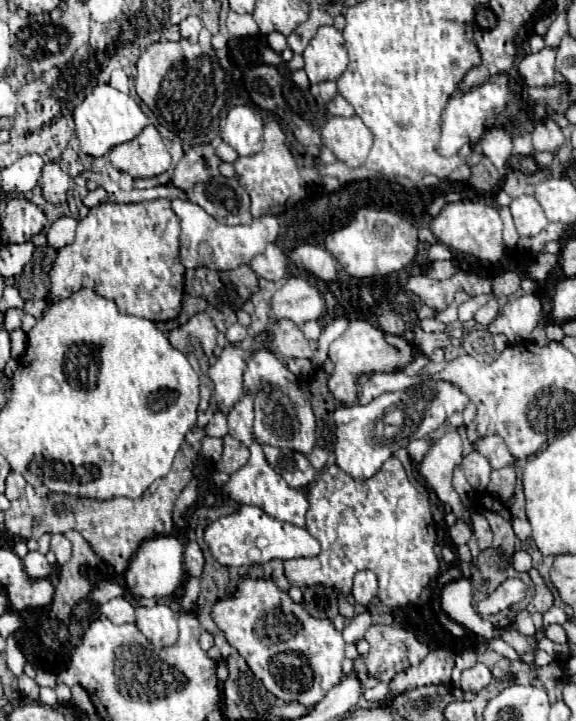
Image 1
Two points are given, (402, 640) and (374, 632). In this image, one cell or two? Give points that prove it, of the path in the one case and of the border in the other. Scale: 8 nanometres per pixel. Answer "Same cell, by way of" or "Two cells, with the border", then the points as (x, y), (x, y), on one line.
Same cell, by way of (385, 628)

